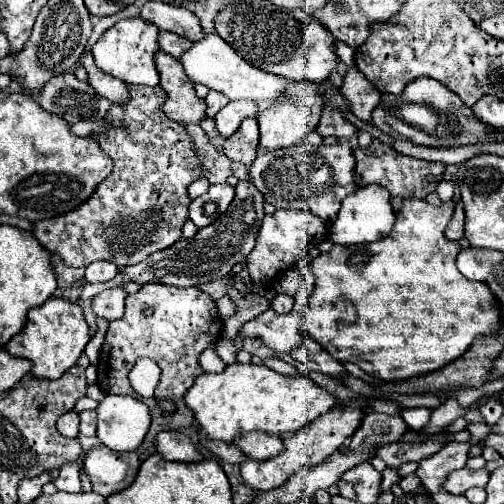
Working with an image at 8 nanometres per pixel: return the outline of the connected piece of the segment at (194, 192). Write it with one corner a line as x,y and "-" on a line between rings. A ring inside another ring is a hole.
199,178
192,182
188,187
188,195
191,200
196,199
198,196
206,193
210,187
209,182
204,178

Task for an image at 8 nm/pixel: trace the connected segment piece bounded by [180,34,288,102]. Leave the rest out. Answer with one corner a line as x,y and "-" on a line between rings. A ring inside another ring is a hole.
210,34
206,38
198,40
198,44
194,42
194,46
188,52
182,54
180,64
184,66
184,72
188,74
188,78
192,82
200,82
200,84
208,86
210,90
222,92
230,100
278,102
278,98
282,98
282,94
286,94
286,86
288,86
288,80
286,78
276,76
276,74
268,74
268,72
258,70
252,64
248,64
218,34

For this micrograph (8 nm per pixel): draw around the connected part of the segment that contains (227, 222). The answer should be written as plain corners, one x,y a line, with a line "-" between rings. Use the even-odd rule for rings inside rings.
238,182
236,196
232,204
228,206
226,214
218,218
218,222
198,230
198,234
192,240
182,238
178,244
152,254
144,262
136,266
126,266
120,270
124,278
130,278
130,282
136,284
148,284
148,282
160,282
170,286
200,286
204,282
224,278
230,274
232,266
238,262
244,262
246,256
252,252
256,244
256,234
262,226
264,218
264,198
258,192
258,188
252,182

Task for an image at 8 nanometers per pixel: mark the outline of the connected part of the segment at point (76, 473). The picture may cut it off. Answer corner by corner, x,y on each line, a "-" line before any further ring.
66,462
66,466
60,468
60,474
54,480
54,484
58,490
64,490
64,492
80,492
82,490
80,474
82,474
82,468
78,462

